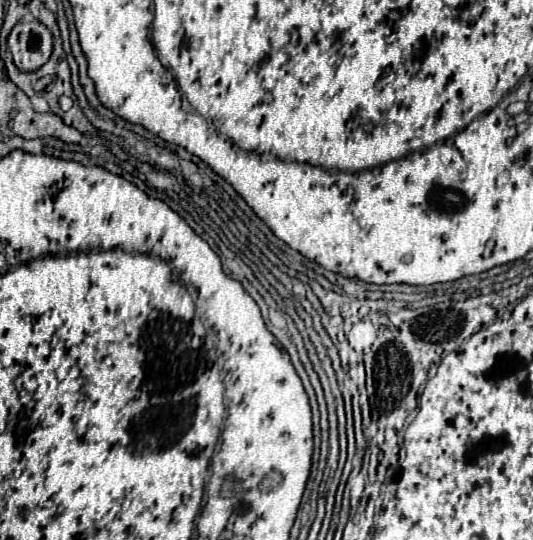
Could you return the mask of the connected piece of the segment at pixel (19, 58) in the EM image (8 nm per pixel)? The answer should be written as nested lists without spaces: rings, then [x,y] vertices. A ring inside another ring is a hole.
[[[40,21],[16,23],[8,37],[8,47],[20,71],[36,71],[52,55],[52,33]]]

